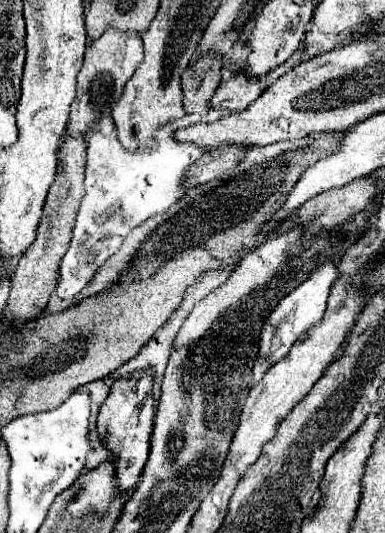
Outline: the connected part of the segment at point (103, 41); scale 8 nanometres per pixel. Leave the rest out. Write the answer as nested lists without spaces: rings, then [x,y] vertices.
[[[107,29],[97,41],[93,41],[85,51],[85,63],[77,75],[77,97],[71,103],[71,115],[67,123],[69,137],[87,135],[89,125],[95,123],[101,113],[111,113],[117,99],[123,95],[123,87],[137,71],[143,61],[143,43],[139,33],[121,33],[117,29]]]

